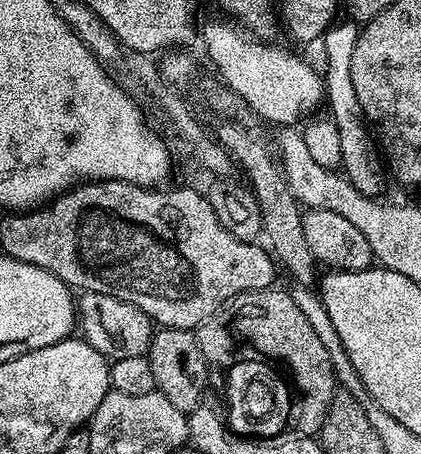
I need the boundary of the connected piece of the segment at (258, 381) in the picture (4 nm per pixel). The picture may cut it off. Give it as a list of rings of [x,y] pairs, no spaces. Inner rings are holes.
[[[263,361],[236,362],[228,370],[226,421],[229,430],[250,438],[275,438],[291,419],[291,389],[277,369]]]

